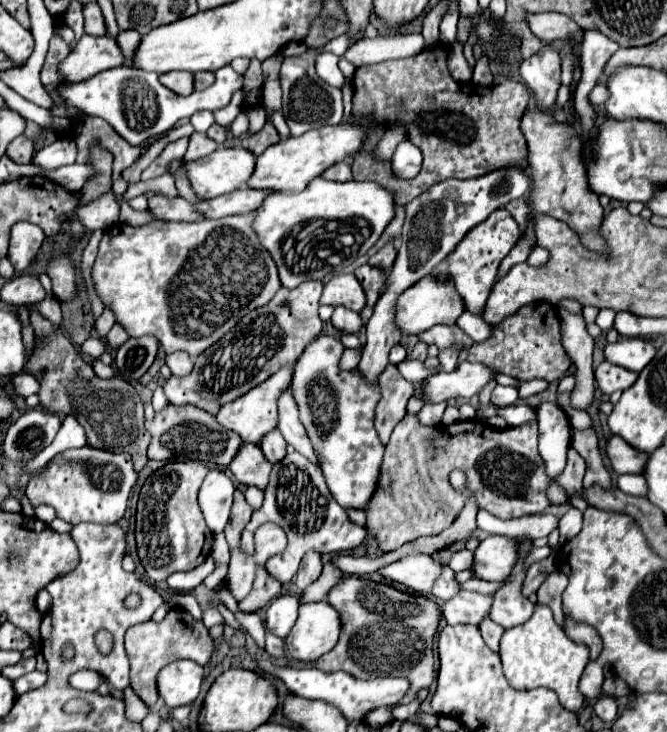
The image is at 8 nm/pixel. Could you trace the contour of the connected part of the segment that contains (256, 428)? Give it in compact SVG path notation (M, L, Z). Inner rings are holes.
M283 367L283 369L277 371L275 375L271 375L267 381L263 381L263 383L257 385L255 389L247 391L245 395L241 395L239 399L221 405L221 409L219 409L217 415L215 415L217 423L221 423L223 427L227 427L227 429L231 429L231 431L237 431L239 437L241 437L245 443L259 443L261 437L263 437L267 431L275 429L275 423L277 423L275 397L279 397L279 391L283 391L283 389L289 387L289 383L291 383L291 373L293 373L293 367Z

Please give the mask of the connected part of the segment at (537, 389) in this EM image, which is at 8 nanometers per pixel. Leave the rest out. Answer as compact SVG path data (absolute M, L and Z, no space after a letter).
M543 379L521 381L521 383L519 383L519 395L525 399L525 397L529 397L529 395L541 393L541 387L549 387L549 383L547 383L547 381L543 381Z

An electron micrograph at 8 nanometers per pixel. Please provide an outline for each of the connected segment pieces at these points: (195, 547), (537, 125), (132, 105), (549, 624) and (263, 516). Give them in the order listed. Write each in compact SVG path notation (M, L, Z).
M169 461L165 467L151 473L141 487L135 531L137 551L147 577L155 583L165 581L175 571L195 569L211 551L213 533L197 503L197 493L207 471L209 467L199 461Z
M533 109L525 111L525 115L521 119L521 131L527 139L527 151L529 151L527 163L529 163L531 177L533 177L533 185L527 195L529 219L527 219L527 229L525 229L523 239L519 239L519 243L503 259L503 263L499 267L499 277L503 277L511 265L527 261L531 251L537 247L537 235L535 235L537 213L539 215L553 215L554 218L564 221L579 235L583 235L583 241L587 247L605 255L603 239L597 233L597 227L603 219L603 207L599 203L599 195L589 189L579 135L571 127L555 123L551 113L543 115Z
M121 65L121 67L101 71L85 81L57 85L55 91L69 107L81 111L83 115L95 115L105 119L131 145L143 145L147 139L157 137L167 129L171 129L183 117L191 117L201 109L217 111L227 107L233 93L243 87L243 77L237 75L229 65L217 71L217 79L211 87L203 91L193 91L189 97L175 95L173 91L163 87L157 77L159 75L155 75L153 71Z
M537 605L533 617L527 623L507 629L501 639L499 655L503 661L503 673L513 689L517 691L527 691L535 687L553 689L559 695L559 703L573 713L577 713L585 705L585 697L579 693L577 683L579 677L583 675L585 665L589 663L589 651L587 647L573 643L565 635L565 631L555 623L549 607Z
M297 451L287 453L283 461L275 463L271 469L271 475L269 475L269 483L265 487L263 505L259 511L253 513L253 517L241 537L241 549L247 555L253 555L253 533L259 525L271 521L271 523L277 523L279 527L283 527L283 531L287 533L287 539L289 539L287 549L281 555L271 557L265 565L267 571L281 583L291 581L291 577L297 573L299 563L307 551L315 549L321 555L341 553L341 551L359 547L363 541L363 527L355 525L347 517L347 511L329 493L323 477L311 479L311 469L319 469L319 467L313 461L309 461L307 457L299 455Z

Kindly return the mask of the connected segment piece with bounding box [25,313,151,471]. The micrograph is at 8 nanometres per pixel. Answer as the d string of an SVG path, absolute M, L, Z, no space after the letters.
M31 313L31 325L35 327L37 335L49 335L47 349L39 349L39 353L33 355L25 367L25 371L39 381L37 395L41 407L49 413L73 415L75 419L81 419L85 411L87 443L111 453L129 453L133 457L135 469L141 471L147 461L151 433L143 425L143 401L137 395L135 387L121 377L97 377L91 365L73 347L73 343L59 329L55 331L55 327L39 313Z

